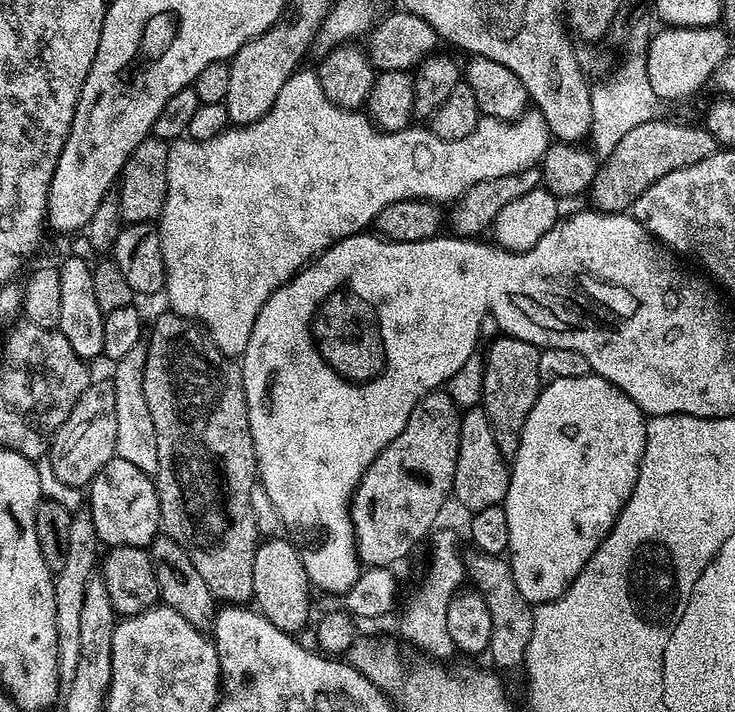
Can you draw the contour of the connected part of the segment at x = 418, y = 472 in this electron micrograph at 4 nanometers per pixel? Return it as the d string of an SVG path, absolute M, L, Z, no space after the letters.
M437 390L426 394L426 398L422 398L418 402L418 406L414 406L414 410L410 414L410 418L406 422L406 426L402 430L402 434L398 434L398 438L394 438L394 442L390 442L390 446L386 446L386 450L382 450L382 454L378 454L374 458L374 462L370 462L370 466L366 470L366 474L362 474L360 485L356 487L356 493L352 496L352 525L354 526L354 534L356 535L356 553L360 556L361 565L369 568L380 567L387 568L396 566L399 560L404 560L416 548L416 543L420 539L427 537L429 533L437 527L436 519L440 516L440 511L444 508L444 503L450 500L452 496L452 479L454 478L454 470L456 469L456 459L458 458L458 438L460 437L460 418L462 412L457 407L455 401L451 399L447 391Z

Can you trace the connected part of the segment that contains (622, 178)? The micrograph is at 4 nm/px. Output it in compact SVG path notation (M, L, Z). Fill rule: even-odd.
M664 119L643 122L627 131L618 141L614 152L597 167L590 189L593 209L623 213L631 209L638 194L654 186L658 178L666 178L666 174L674 174L674 170L694 166L694 162L702 162L702 158L710 158L718 151L716 140L699 123L679 124L676 120Z

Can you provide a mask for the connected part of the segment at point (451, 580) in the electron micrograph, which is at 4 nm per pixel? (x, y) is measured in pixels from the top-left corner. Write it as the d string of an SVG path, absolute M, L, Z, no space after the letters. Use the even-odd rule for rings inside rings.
M443 526L437 527L431 533L430 541L431 540L430 564L426 576L410 604L407 606L404 616L400 620L400 632L416 649L430 655L427 657L434 660L446 660L446 657L450 655L454 656L456 652L450 634L447 633L446 615L450 602L463 585L461 582L465 581L466 573L464 571L464 560L462 547L460 548L460 540L452 529L443 528Z

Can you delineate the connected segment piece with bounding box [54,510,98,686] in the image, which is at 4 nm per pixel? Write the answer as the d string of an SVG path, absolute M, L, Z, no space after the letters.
M80 510L75 513L70 522L70 546L66 549L66 563L62 570L55 573L54 579L54 610L58 622L58 674L61 685L67 686L74 682L74 673L78 670L78 658L81 653L81 615L82 601L86 594L86 582L94 579L95 570L98 568L98 541L92 513L88 510Z

